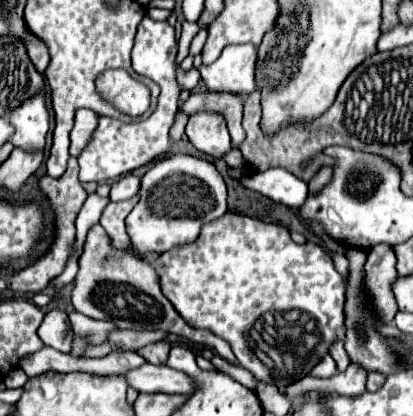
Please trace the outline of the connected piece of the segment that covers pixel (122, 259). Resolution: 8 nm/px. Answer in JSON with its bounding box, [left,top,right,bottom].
[72,225,238,365]

